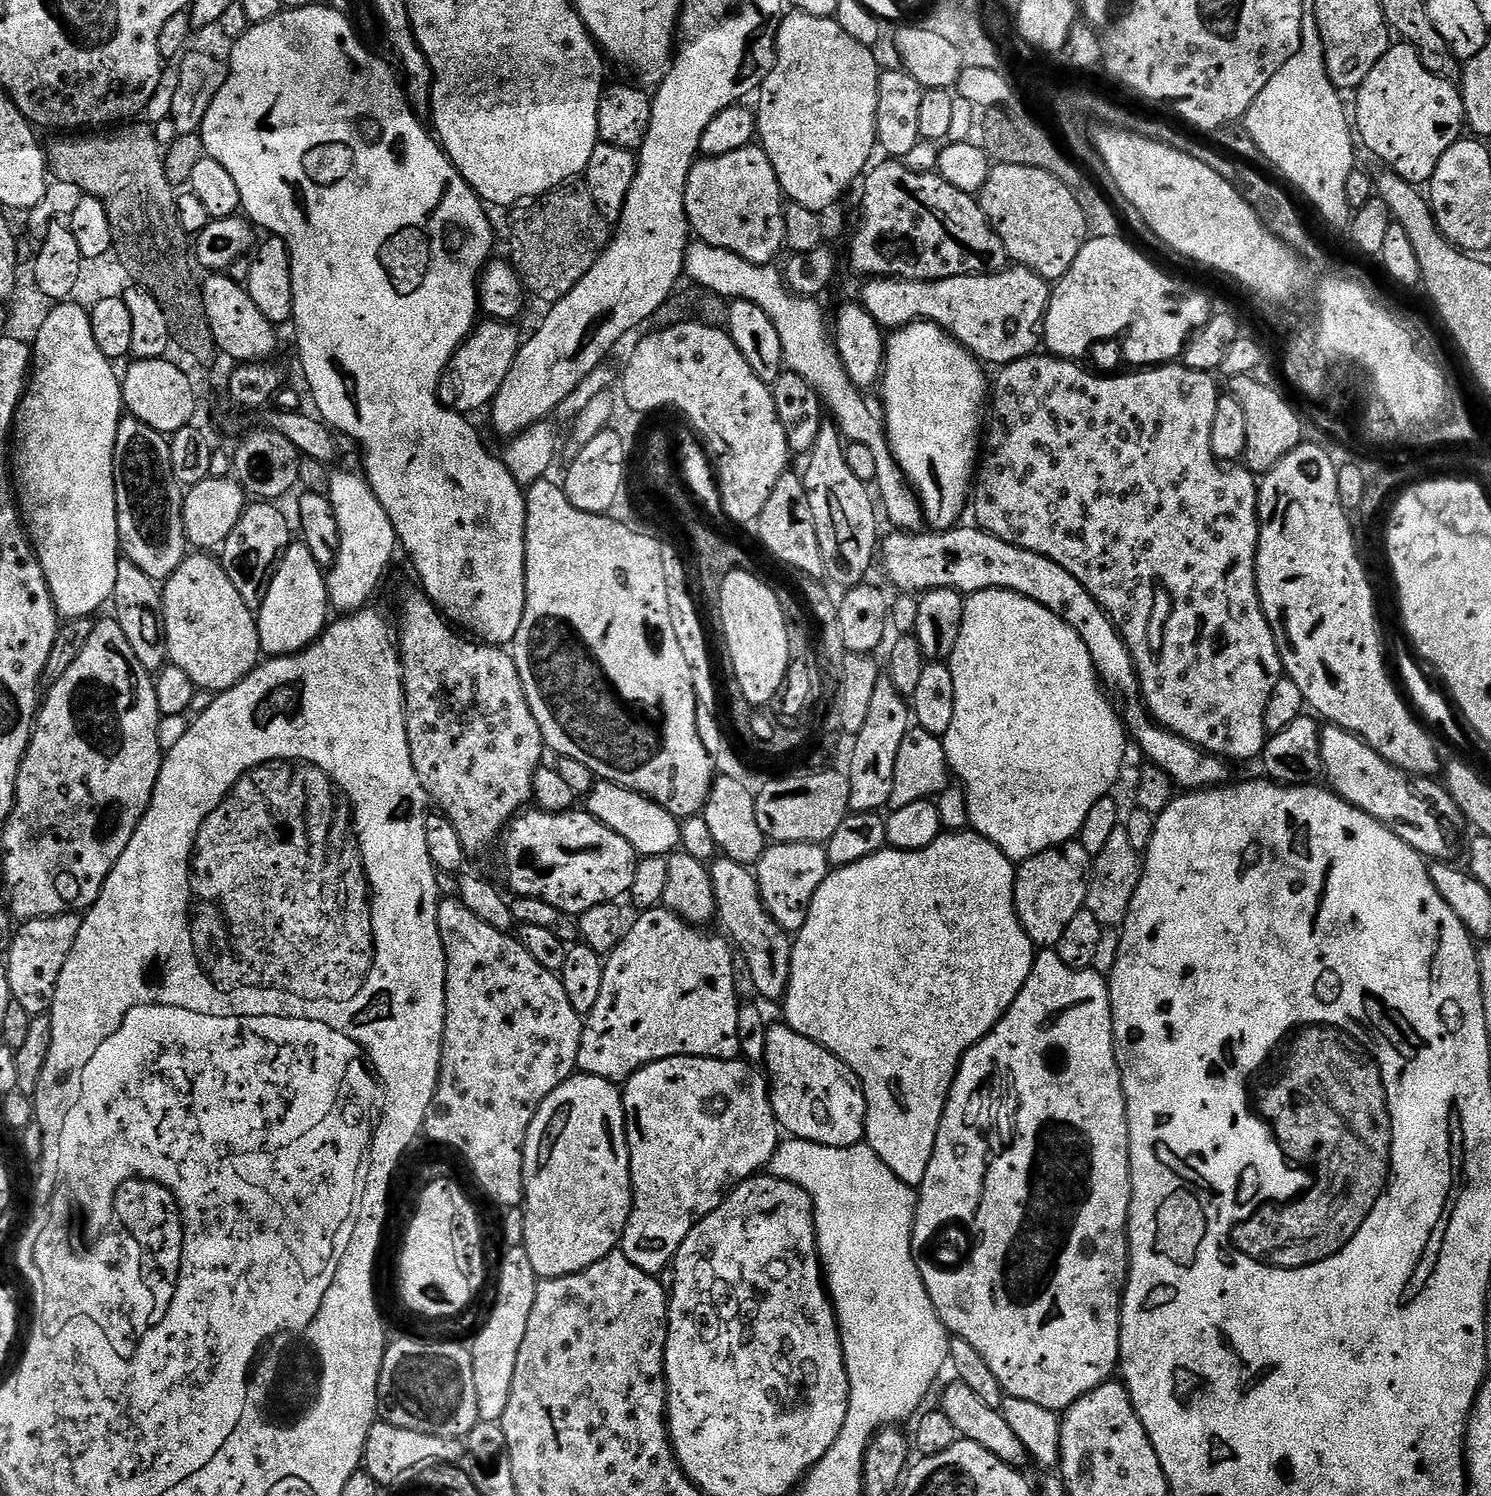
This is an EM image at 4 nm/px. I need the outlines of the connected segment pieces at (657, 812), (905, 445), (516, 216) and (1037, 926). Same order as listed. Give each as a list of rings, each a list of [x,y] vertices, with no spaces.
[[[597,782],[586,798],[586,810],[595,820],[614,830],[614,834],[626,838],[626,842],[630,842],[632,849],[641,857],[667,857],[680,848],[681,821],[671,816],[662,806],[646,799],[642,794],[631,792],[629,788]]]
[[[916,320],[912,324],[907,324],[904,328],[897,328],[887,337],[886,351],[884,353],[884,375],[882,383],[879,385],[878,393],[884,399],[884,412],[882,419],[884,430],[888,434],[888,445],[892,451],[893,458],[898,462],[898,466],[904,471],[904,479],[908,481],[916,499],[920,501],[920,510],[927,527],[934,532],[949,532],[951,528],[957,527],[961,523],[960,515],[964,512],[964,507],[970,504],[970,481],[978,471],[978,457],[982,452],[982,429],[986,424],[986,405],[990,400],[990,376],[986,373],[985,365],[977,360],[971,352],[965,350],[959,342],[949,332],[932,324],[929,320]]]
[[[561,186],[555,188],[553,192],[548,192],[544,196],[538,196],[535,200],[525,203],[523,206],[516,206],[511,209],[512,215],[512,256],[510,255],[510,263],[520,276],[520,280],[525,286],[525,291],[544,302],[546,306],[551,306],[561,301],[566,294],[570,294],[574,290],[578,282],[589,273],[589,270],[594,266],[594,262],[598,262],[598,258],[607,248],[610,239],[610,224],[602,218],[602,214],[598,210],[598,206],[594,206],[594,198],[590,194],[587,186],[579,186],[580,188],[572,188],[576,186]]]
[[[1079,842],[1057,844],[1029,860],[1019,861],[1014,882],[1014,902],[1021,926],[1040,950],[1055,949],[1074,914],[1085,911],[1094,857]]]

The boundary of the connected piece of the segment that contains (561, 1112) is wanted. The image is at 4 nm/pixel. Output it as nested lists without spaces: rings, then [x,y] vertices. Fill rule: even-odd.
[[[574,1074],[542,1102],[524,1139],[525,1236],[523,1248],[540,1280],[553,1280],[594,1266],[623,1241],[632,1209],[628,1139],[624,1133],[624,1097],[613,1081]]]

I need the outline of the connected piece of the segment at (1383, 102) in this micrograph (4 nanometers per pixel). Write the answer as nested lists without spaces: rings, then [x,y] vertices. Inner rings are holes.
[[[1403,42],[1389,47],[1378,66],[1366,74],[1366,82],[1355,89],[1354,96],[1354,128],[1359,143],[1389,164],[1395,175],[1417,186],[1427,185],[1442,154],[1461,139],[1460,131],[1466,128],[1461,89],[1453,81],[1430,74],[1416,51]]]

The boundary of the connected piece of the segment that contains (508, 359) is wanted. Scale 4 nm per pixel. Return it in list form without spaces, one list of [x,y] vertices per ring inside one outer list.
[[[483,321],[473,329],[471,335],[464,340],[452,358],[445,365],[439,382],[437,396],[444,408],[458,412],[462,416],[469,415],[491,403],[498,390],[501,389],[510,366],[516,361],[522,343],[516,326],[505,321]]]

